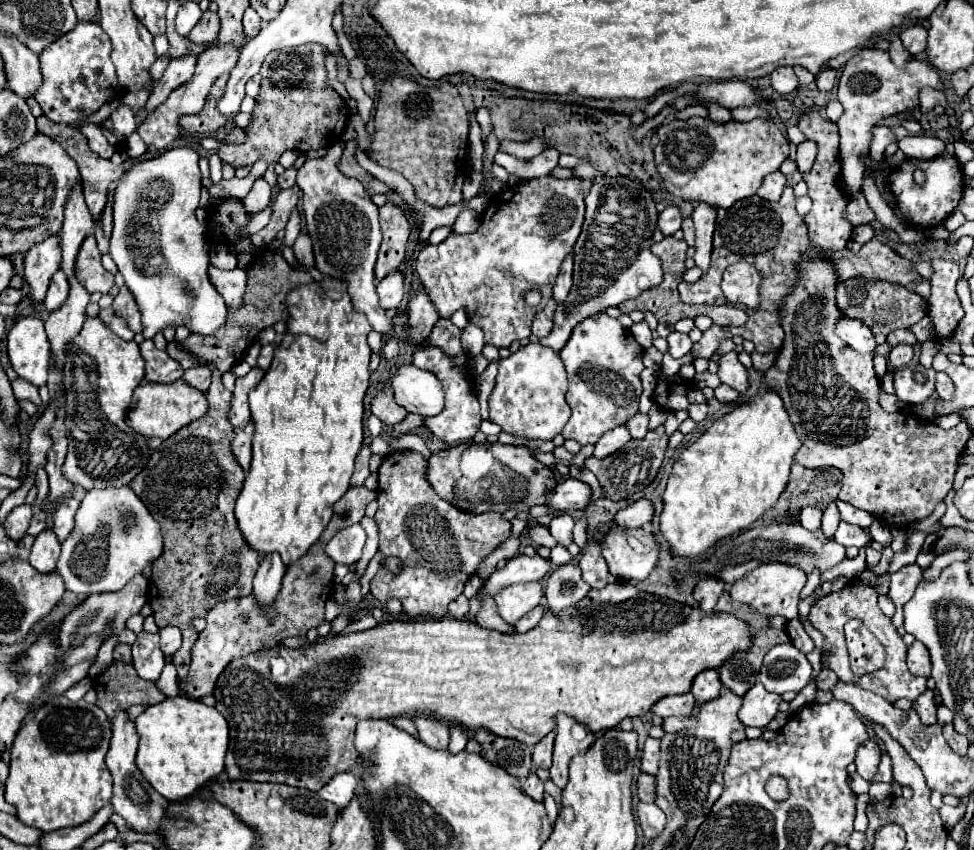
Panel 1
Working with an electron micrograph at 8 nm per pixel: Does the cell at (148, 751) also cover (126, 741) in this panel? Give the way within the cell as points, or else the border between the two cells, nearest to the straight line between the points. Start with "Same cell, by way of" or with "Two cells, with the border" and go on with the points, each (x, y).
Two cells, with the border (134, 722), (135, 729), (139, 734), (135, 765), (143, 774), (143, 777), (153, 786), (153, 789), (165, 797), (165, 799), (168, 799), (170, 803)

